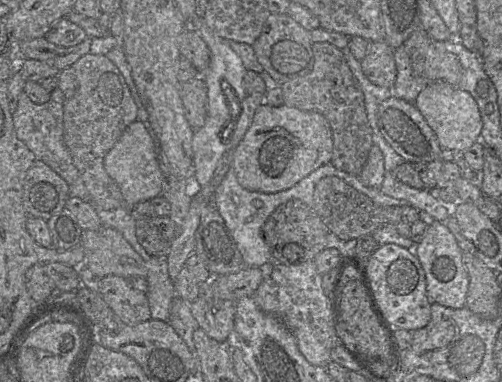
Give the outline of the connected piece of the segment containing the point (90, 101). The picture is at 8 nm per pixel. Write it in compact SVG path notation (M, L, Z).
M88 53L71 67L76 77L76 91L64 101L64 144L81 175L90 203L104 210L125 207L119 187L104 169L104 158L124 130L137 120L137 106L119 69L105 55Z

